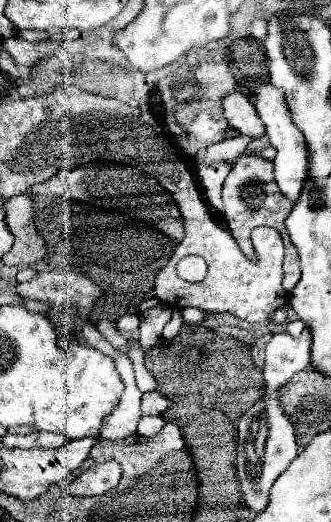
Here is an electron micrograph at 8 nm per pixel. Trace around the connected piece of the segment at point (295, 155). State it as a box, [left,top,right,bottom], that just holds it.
[256,83,308,201]

